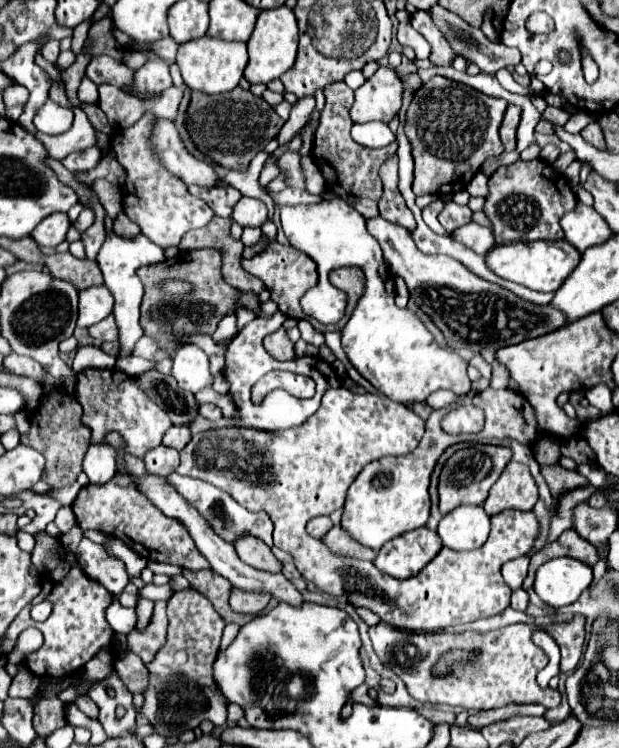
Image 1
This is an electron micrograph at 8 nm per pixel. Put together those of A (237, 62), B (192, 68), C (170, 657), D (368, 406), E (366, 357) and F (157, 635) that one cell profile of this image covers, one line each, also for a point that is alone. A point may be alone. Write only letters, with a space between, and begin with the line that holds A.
A B
C
D
E
F

